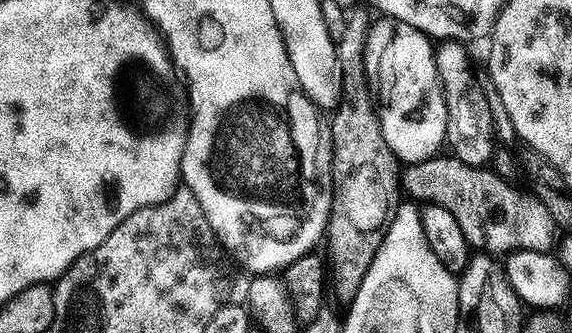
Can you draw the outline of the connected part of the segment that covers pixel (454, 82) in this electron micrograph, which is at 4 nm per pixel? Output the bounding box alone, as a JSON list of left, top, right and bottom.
[436,40,495,166]

